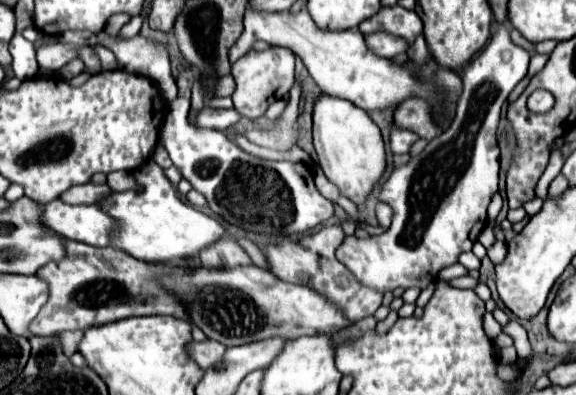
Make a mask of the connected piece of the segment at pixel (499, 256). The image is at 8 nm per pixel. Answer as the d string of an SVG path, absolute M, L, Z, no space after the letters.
M496 241L489 249L487 249L487 256L493 264L501 263L507 255L507 244L505 241Z

